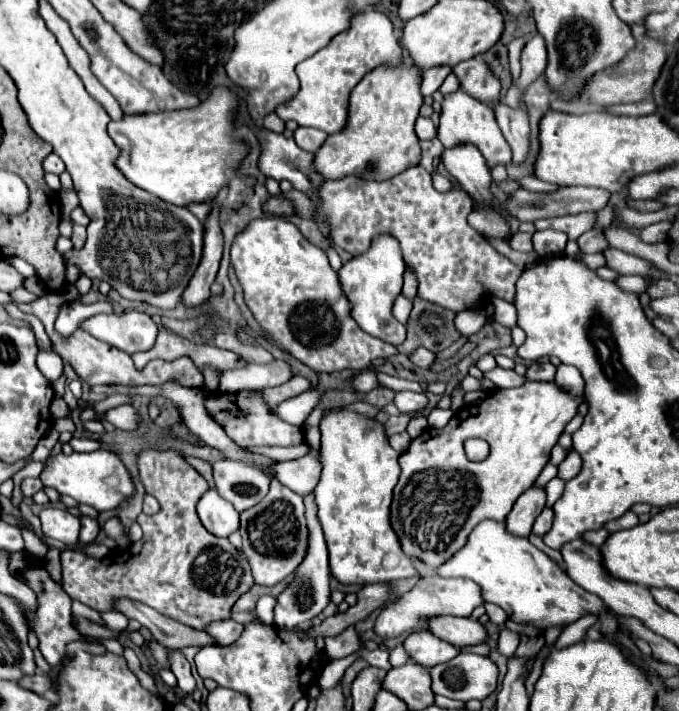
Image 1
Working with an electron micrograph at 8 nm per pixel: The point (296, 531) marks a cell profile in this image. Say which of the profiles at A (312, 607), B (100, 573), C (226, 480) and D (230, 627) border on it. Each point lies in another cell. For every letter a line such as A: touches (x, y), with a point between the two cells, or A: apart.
A: touches (306, 542)
B: touches (249, 566)
C: touches (260, 500)
D: apart

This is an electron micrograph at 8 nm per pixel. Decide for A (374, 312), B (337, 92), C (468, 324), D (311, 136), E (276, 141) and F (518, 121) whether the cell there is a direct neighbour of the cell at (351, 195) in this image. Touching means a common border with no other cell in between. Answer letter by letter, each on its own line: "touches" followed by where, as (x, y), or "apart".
A: touches (396, 241)
B: apart
C: touches (465, 309)
D: apart
E: touches (318, 188)
F: apart

